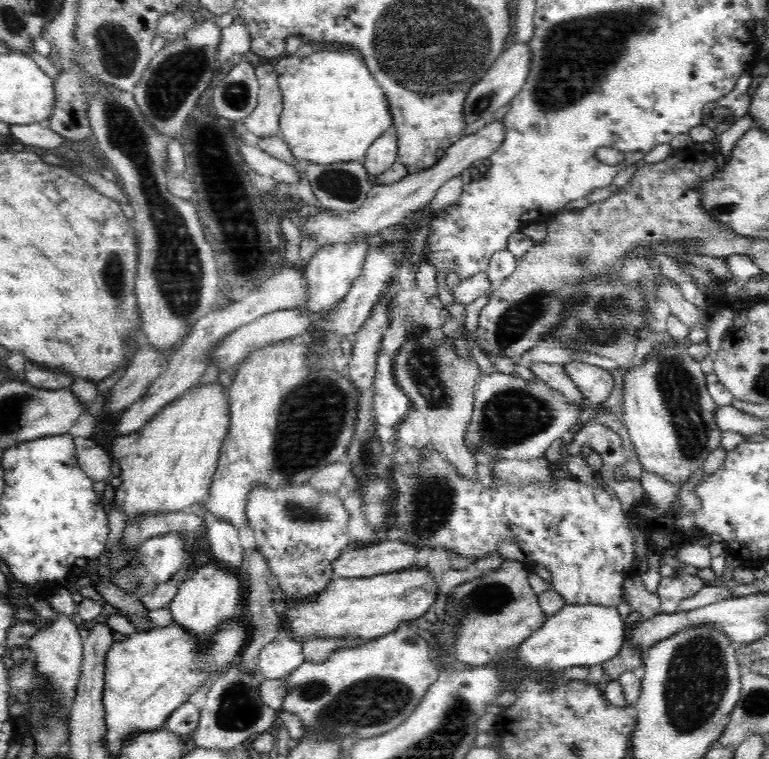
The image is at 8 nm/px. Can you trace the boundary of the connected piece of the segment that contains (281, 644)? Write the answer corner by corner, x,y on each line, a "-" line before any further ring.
285,635
266,644
258,655
260,675
266,679
283,678
304,661
302,641

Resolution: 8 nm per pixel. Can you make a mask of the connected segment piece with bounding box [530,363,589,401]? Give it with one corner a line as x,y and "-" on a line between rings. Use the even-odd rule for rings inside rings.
532,363
530,369
537,379
547,382
552,390
558,390
564,393
566,397
576,400
589,401
588,397
570,379
564,366
556,363

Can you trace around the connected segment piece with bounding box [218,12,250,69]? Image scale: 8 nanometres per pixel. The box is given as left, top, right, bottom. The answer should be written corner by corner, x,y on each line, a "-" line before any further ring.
233,12
233,22
223,30
223,42
218,50
218,64
223,69
229,66
240,55
249,51
250,36
245,32
243,22
237,20
237,13

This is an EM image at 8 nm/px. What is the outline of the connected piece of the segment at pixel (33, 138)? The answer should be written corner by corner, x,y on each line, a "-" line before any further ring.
35,122
32,124
9,125
9,130
16,139
26,146
36,146
50,150
64,144
64,137
46,124

